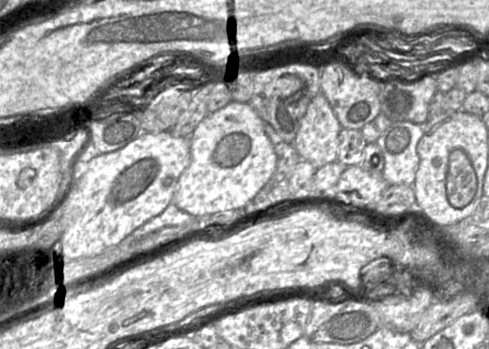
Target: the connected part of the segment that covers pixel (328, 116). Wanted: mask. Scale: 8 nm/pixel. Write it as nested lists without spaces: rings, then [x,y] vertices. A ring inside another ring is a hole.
[[[319,92],[309,103],[292,144],[300,159],[320,168],[337,160],[341,129],[332,107]]]

